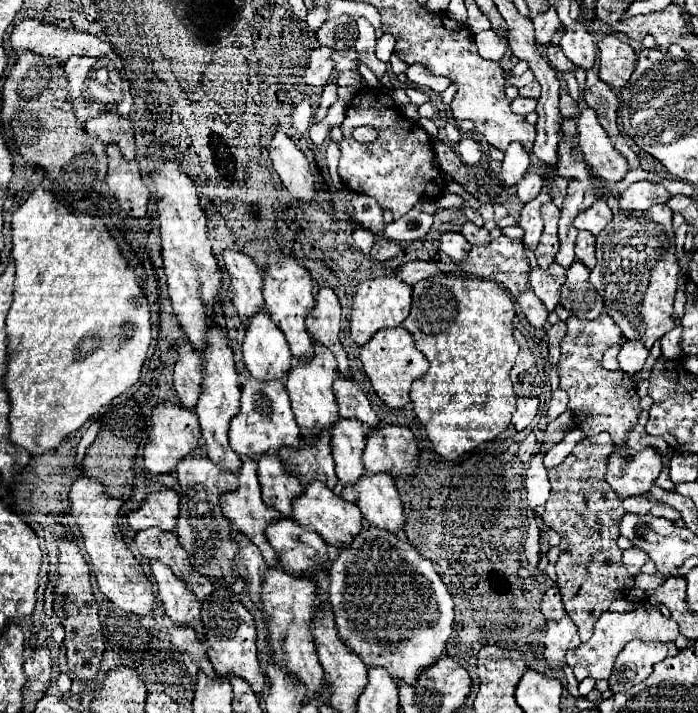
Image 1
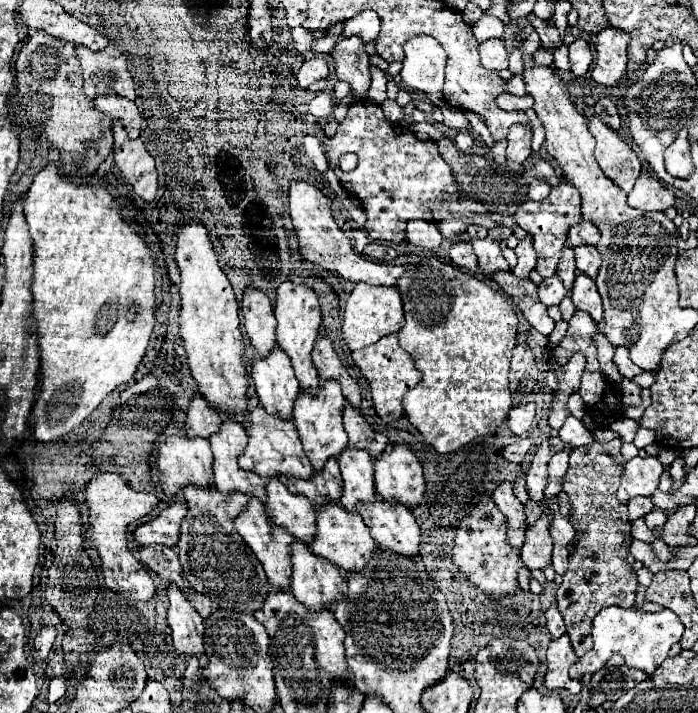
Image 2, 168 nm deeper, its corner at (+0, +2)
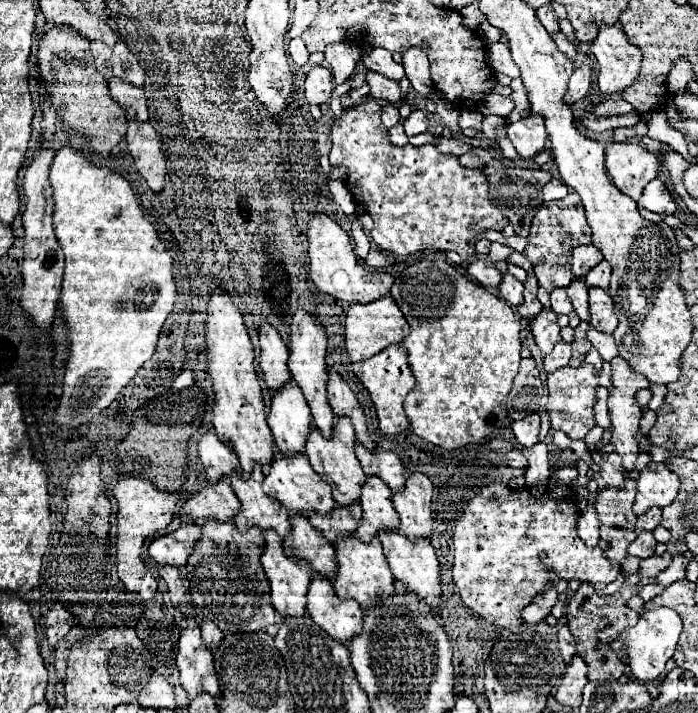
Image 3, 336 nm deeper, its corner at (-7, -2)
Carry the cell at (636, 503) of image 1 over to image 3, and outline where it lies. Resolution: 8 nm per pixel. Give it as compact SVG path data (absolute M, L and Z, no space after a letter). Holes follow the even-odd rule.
M651 508L651 510L647 510L645 514L641 514L639 518L637 518L637 524L635 524L635 530L637 532L643 532L643 530L653 530L655 526L659 526L661 524L661 508Z

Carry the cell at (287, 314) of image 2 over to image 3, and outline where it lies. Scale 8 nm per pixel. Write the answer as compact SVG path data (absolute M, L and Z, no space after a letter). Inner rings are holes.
M299 308L291 320L291 332L289 332L289 370L291 370L293 380L303 390L303 396L311 408L315 426L323 432L323 436L331 434L331 430L333 430L333 412L331 412L331 406L325 396L325 382L327 382L325 354L327 354L325 326L317 320L317 316Z

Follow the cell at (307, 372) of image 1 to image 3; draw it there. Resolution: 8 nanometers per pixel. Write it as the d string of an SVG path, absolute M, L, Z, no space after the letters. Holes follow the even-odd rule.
M335 418L331 438L325 438L319 430L311 430L311 434L307 436L307 442L305 442L305 454L309 458L309 464L331 486L333 498L339 506L359 500L359 488L365 480L365 474L353 452L353 444L355 444L355 430L353 430L349 418Z

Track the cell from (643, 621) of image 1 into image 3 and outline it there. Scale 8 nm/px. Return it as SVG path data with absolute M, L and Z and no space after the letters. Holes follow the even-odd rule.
M655 608L655 610L645 610L633 628L621 630L617 640L621 640L625 644L627 666L631 668L633 676L655 688L657 684L661 684L665 680L665 664L675 654L679 634L681 634L679 614L675 614L669 608Z

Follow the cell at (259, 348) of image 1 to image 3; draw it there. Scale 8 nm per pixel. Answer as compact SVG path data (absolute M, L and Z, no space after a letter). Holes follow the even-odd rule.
M289 380L281 390L271 392L271 408L267 414L275 446L291 456L305 450L307 434L313 428L313 416L307 400L295 380Z

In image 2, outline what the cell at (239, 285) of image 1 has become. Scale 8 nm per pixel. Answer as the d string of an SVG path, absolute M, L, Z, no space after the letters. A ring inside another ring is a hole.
M254 288L244 290L242 312L244 312L244 328L250 336L256 354L260 358L266 358L272 352L272 348L276 348L276 336L274 336L276 318L268 296Z

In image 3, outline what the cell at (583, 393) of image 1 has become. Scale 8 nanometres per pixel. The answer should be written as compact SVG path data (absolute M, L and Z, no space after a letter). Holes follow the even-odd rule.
M579 322L579 326L575 328L575 340L573 340L573 358L569 362L569 366L579 366L585 356L587 356L587 350L591 348L591 342L587 340L587 330L589 330L589 322Z

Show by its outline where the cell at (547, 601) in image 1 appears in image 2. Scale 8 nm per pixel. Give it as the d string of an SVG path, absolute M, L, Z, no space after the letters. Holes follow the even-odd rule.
M556 604L550 606L550 610L546 612L546 620L548 620L548 630L552 634L552 640L558 640L562 634L566 634L566 626L564 626L564 620L556 608Z

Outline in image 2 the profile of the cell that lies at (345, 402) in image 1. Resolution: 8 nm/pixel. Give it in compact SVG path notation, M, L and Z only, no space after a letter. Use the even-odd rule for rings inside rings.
M346 404L346 408L344 408L344 430L348 434L350 446L366 450L372 458L378 458L388 446L388 438L384 434L374 432L366 424L364 416L360 416L358 410L352 408L350 404Z

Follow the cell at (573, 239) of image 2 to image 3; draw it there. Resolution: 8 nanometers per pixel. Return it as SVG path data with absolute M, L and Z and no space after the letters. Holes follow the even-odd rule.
M593 244L587 246L577 246L571 252L571 270L573 270L573 278L583 278L593 266L597 266L603 260L603 256L599 254L599 248Z

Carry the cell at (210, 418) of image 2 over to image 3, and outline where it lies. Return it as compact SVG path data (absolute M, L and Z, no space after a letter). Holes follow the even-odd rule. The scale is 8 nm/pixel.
M205 432L197 442L197 450L209 482L229 476L235 468L239 468L239 458L233 454L233 448L227 442L221 442L215 432Z

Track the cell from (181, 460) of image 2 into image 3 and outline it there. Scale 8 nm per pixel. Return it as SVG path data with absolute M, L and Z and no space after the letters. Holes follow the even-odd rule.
M219 478L215 484L205 484L199 490L191 492L187 500L183 502L181 516L185 522L195 522L203 524L207 518L217 518L217 520L233 520L233 516L239 510L239 500L235 498L229 480Z

